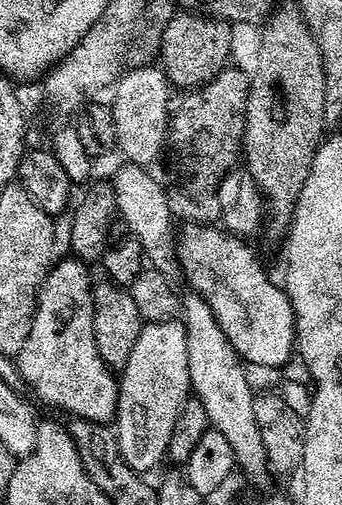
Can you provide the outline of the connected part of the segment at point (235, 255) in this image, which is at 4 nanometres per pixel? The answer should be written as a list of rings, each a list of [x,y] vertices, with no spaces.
[[[205,224],[190,226],[193,227],[178,242],[177,239],[175,242],[175,253],[180,269],[183,271],[183,278],[185,274],[186,280],[193,285],[190,286],[192,293],[198,294],[209,305],[211,312],[215,312],[215,320],[219,320],[219,328],[223,328],[223,336],[231,340],[231,348],[235,348],[242,362],[250,367],[281,366],[289,357],[294,357],[297,329],[289,297],[278,283],[276,286],[269,279],[269,274],[261,267],[260,260],[245,244],[246,239],[228,232],[222,233],[220,229],[213,230],[217,228],[210,228]]]

